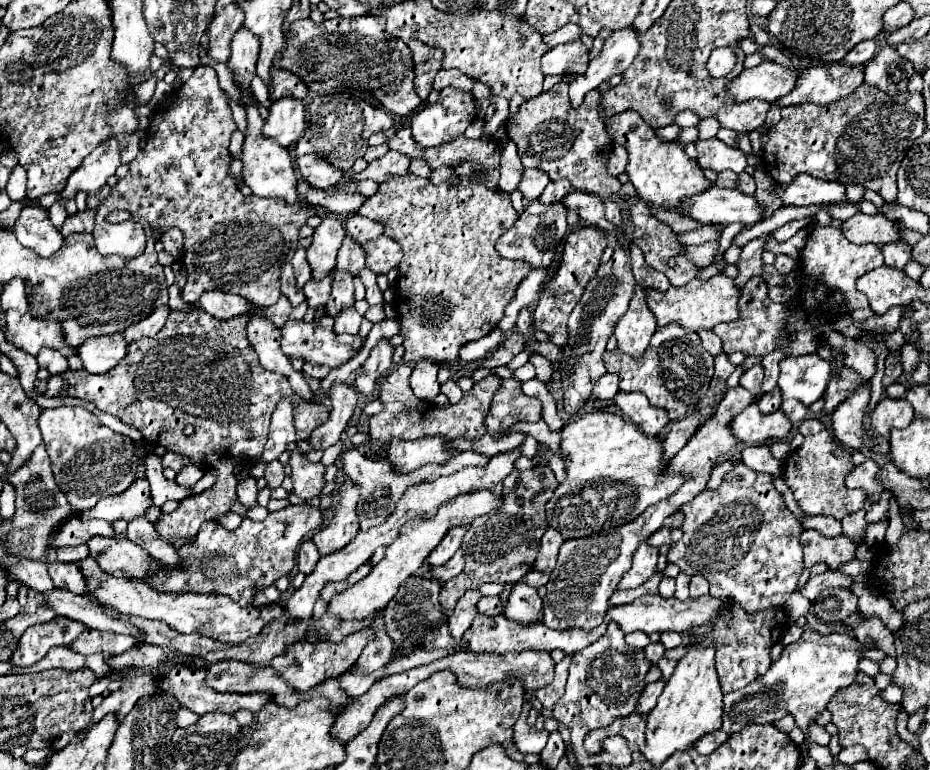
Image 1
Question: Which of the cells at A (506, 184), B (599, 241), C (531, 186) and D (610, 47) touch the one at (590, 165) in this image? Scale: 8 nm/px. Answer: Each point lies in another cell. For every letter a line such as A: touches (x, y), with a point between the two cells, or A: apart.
A: touches (517, 151)
B: apart
C: touches (540, 169)
D: touches (582, 99)

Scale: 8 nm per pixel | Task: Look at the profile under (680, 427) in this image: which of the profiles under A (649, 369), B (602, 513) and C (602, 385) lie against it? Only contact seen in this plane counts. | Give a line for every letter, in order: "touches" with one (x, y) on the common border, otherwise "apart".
A: touches (682, 417)
B: touches (662, 449)
C: apart

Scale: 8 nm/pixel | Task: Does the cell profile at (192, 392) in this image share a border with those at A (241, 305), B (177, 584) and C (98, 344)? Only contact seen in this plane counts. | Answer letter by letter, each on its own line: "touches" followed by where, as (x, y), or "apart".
A: touches (217, 317)
B: touches (202, 524)
C: touches (111, 368)

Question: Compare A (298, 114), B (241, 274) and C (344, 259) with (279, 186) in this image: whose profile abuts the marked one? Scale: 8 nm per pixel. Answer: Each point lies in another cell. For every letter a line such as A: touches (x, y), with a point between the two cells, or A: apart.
A: touches (271, 138)
B: touches (276, 198)
C: apart

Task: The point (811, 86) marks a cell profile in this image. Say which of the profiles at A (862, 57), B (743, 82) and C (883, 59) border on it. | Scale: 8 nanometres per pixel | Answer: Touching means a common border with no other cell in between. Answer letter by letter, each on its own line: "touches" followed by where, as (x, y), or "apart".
A: touches (851, 65)
B: touches (787, 92)
C: touches (863, 74)

